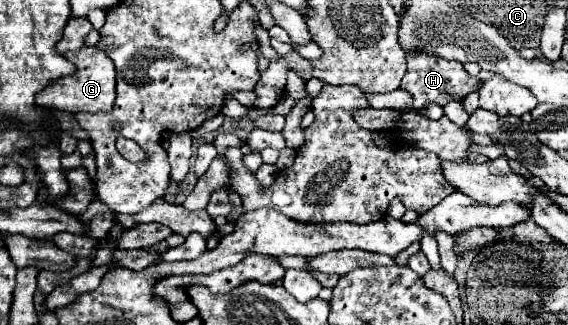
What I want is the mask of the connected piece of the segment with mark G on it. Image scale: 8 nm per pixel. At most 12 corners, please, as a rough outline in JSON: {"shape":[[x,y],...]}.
{"shape":[[97,47],[67,51],[77,67],[37,95],[69,113],[111,111],[115,67]]}

